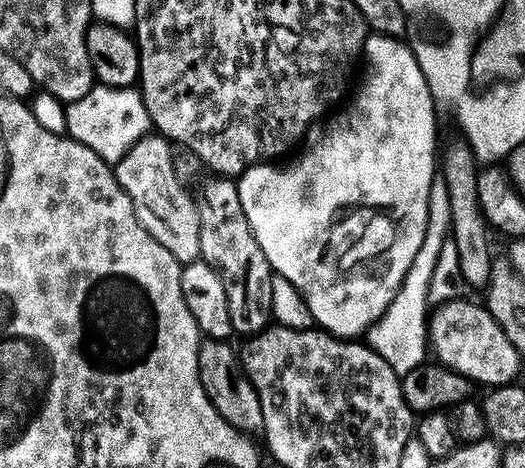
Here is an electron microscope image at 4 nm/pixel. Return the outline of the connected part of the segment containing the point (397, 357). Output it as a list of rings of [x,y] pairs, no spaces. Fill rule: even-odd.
[[[433,177],[428,201],[428,223],[426,236],[422,236],[422,248],[418,248],[418,256],[414,256],[414,264],[410,264],[410,272],[402,280],[400,290],[394,296],[390,308],[366,332],[366,344],[398,375],[418,368],[429,357],[428,320],[430,303],[428,289],[430,276],[434,276],[434,264],[438,261],[438,252],[442,252],[442,244],[450,238],[450,196],[446,192],[443,178]]]

